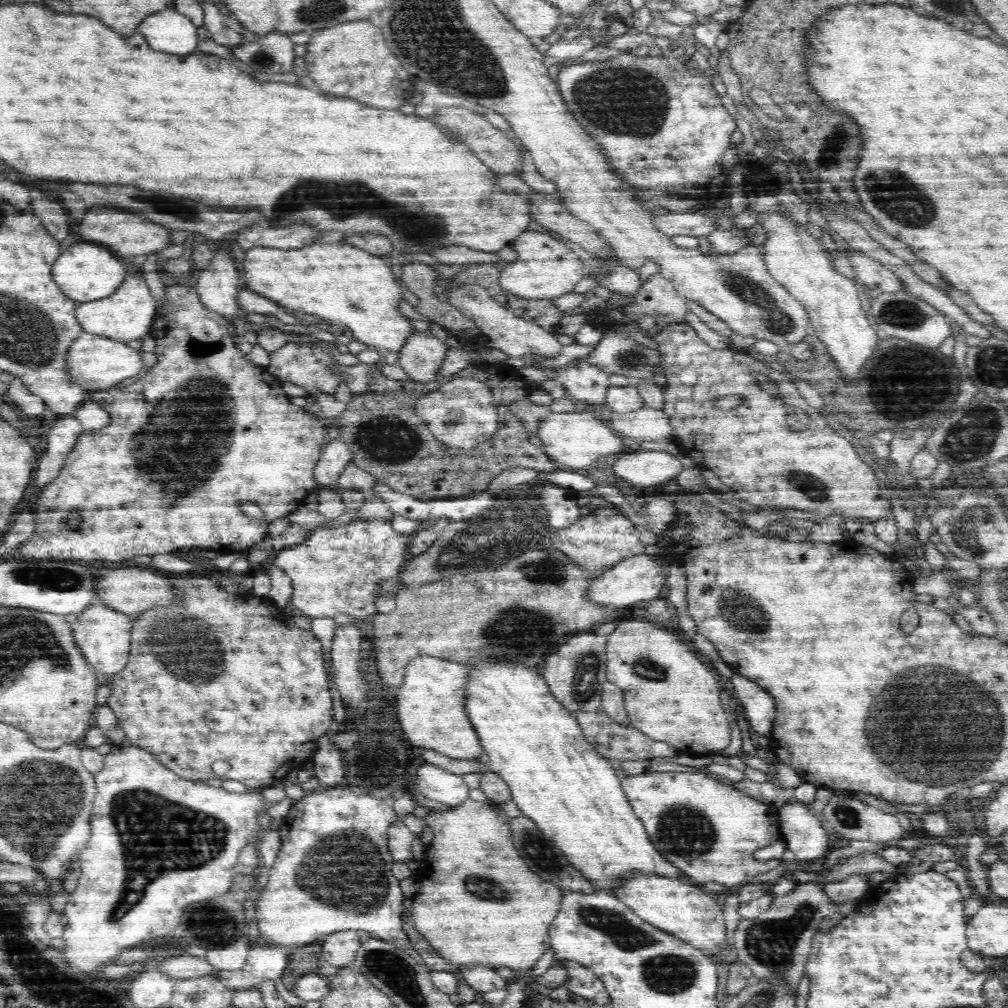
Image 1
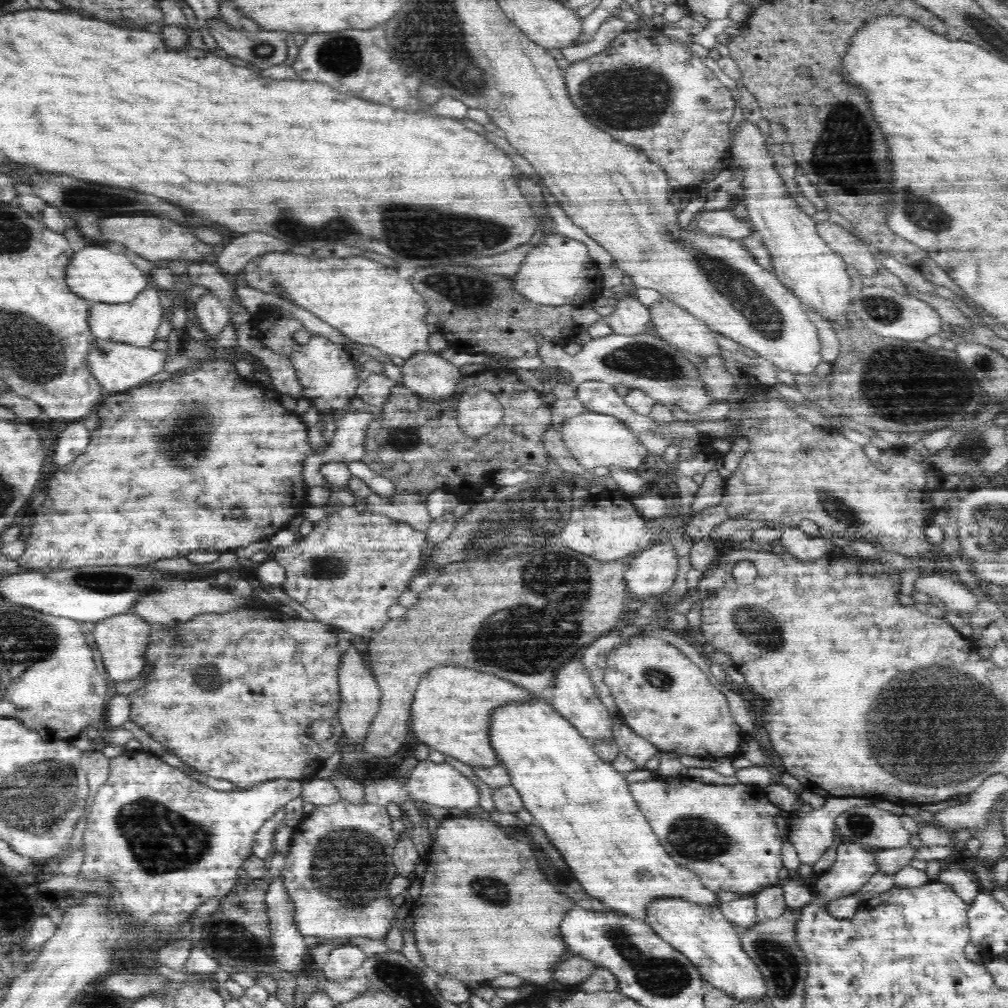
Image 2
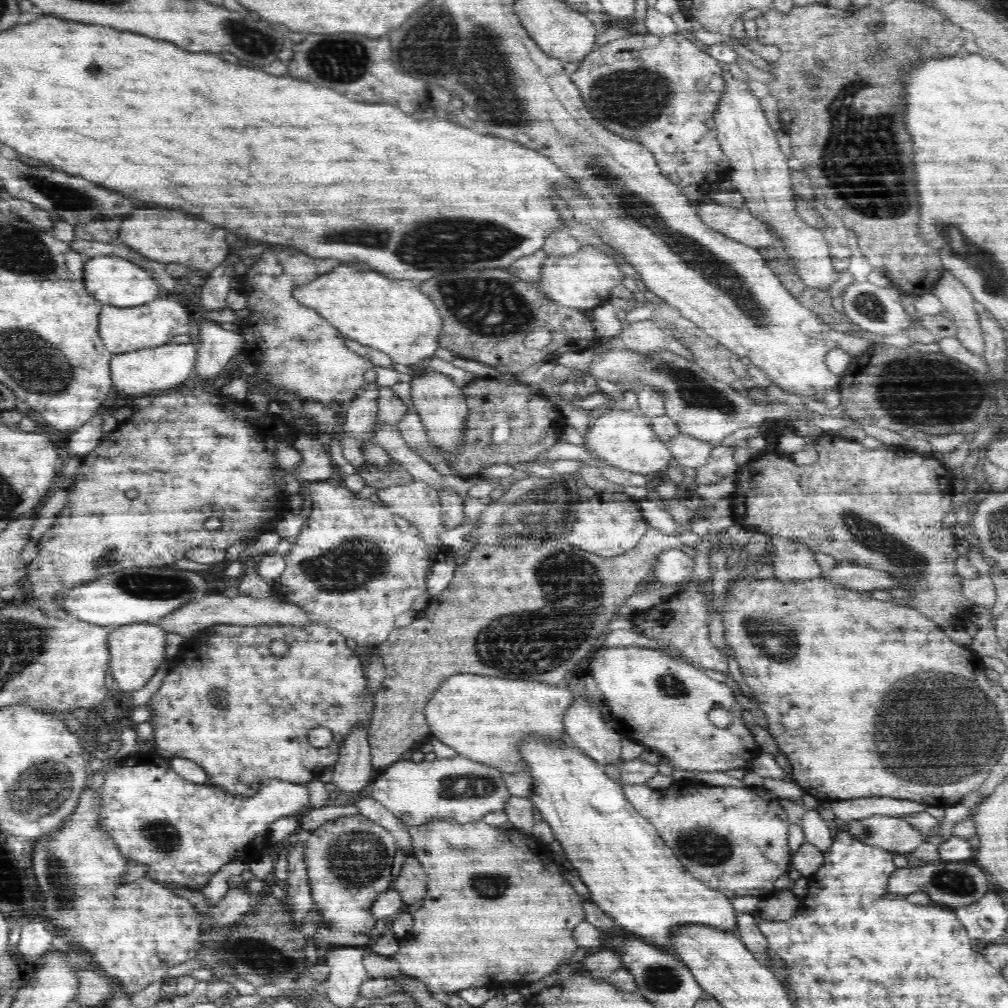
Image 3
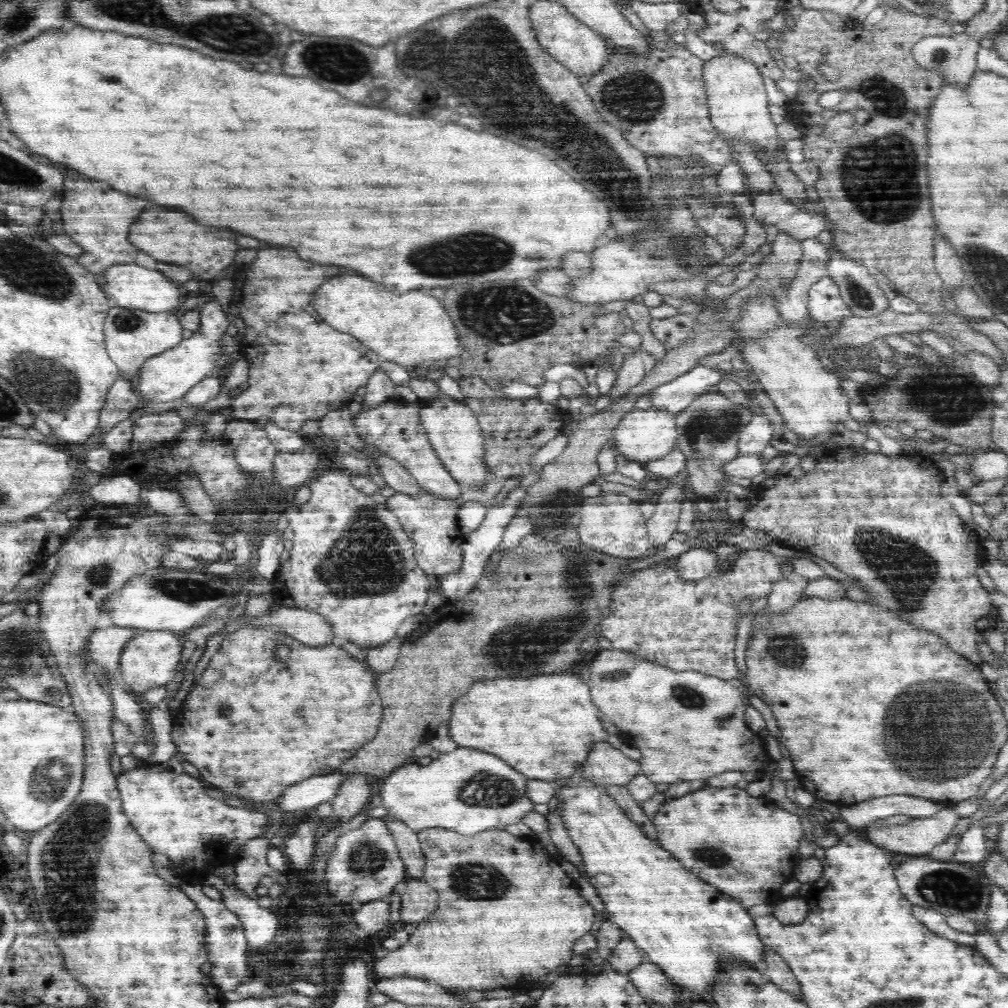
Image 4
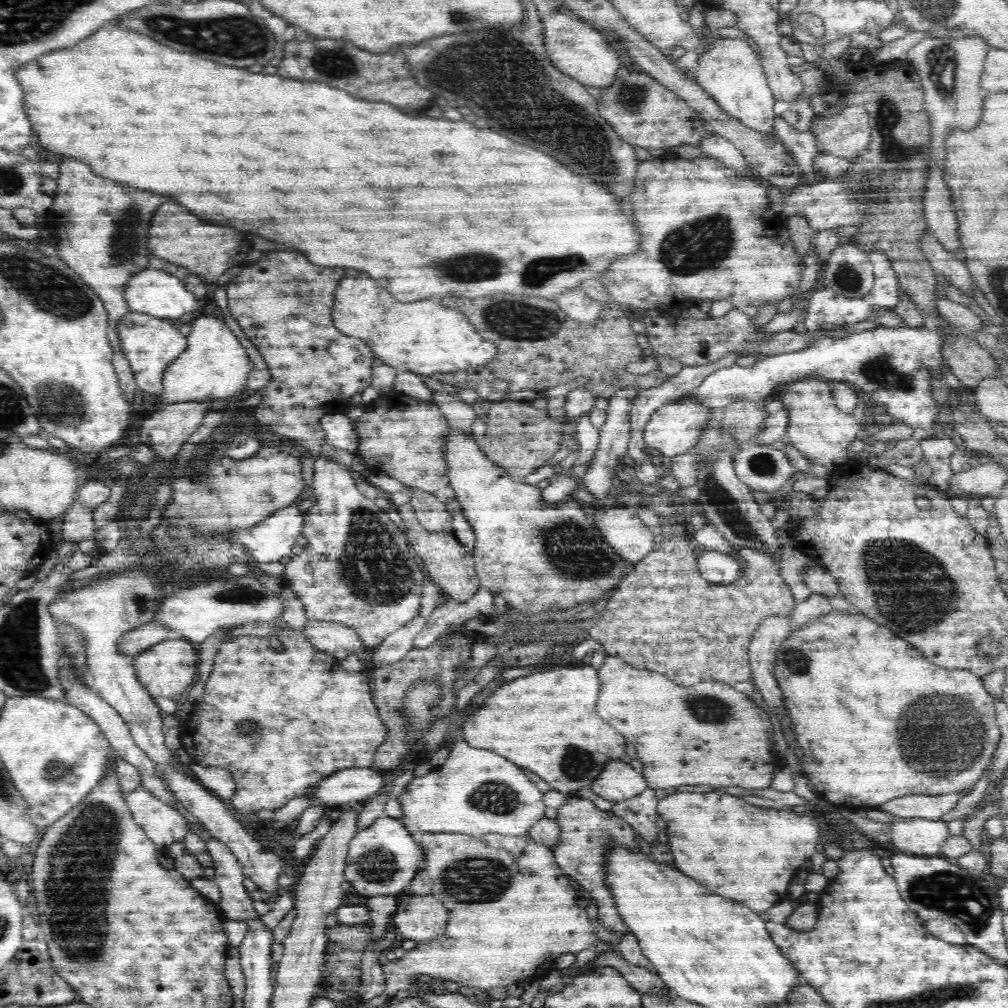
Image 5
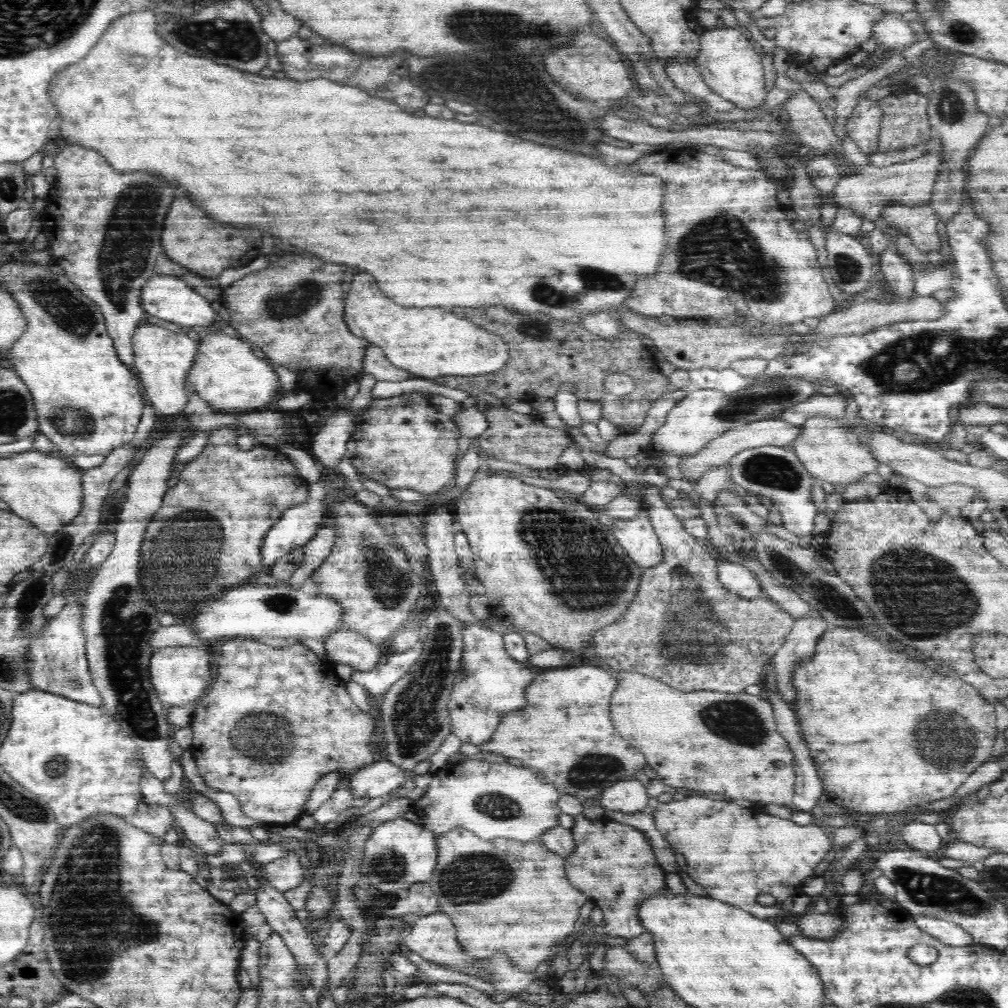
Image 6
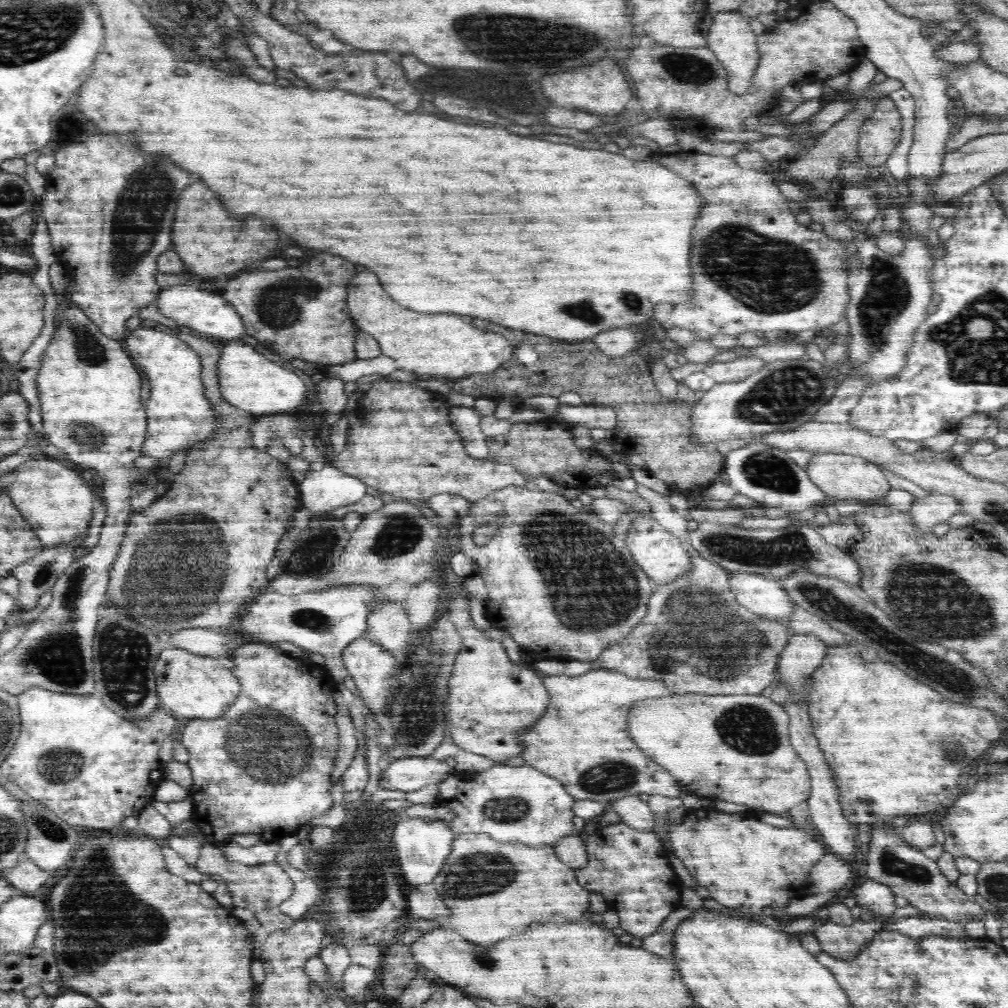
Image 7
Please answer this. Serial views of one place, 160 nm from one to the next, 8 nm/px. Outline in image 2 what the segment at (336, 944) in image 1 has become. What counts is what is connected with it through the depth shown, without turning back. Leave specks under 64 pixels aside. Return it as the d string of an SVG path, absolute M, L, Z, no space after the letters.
M353 942L334 948L323 967L325 978L332 982L352 979L352 972L360 968L366 958L365 953Z

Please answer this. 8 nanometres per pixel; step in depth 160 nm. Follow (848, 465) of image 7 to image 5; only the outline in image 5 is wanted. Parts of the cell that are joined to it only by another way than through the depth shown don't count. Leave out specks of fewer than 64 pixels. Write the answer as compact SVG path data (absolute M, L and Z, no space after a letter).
M806 376L802 380L792 380L790 384L784 384L780 392L780 402L788 414L784 439L796 447L810 464L834 470L849 462L848 448L857 439L860 424L853 415L844 414L835 405L832 386L828 386L824 379Z

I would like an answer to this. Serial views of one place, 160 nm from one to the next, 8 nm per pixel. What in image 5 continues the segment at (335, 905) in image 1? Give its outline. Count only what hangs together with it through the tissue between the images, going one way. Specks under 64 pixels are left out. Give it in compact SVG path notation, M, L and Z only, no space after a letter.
M380 817L366 830L358 831L348 844L346 856L345 880L348 880L356 892L366 896L395 895L401 894L408 888L410 881L420 872L425 870L424 851L418 847L417 835L412 834L400 819L392 817Z

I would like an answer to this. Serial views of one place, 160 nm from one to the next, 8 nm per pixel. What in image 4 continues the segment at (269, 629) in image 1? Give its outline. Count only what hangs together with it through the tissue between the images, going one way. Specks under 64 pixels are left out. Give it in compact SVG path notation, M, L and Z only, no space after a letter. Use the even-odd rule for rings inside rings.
M253 626L240 628L236 634L232 632L231 635L228 634L222 640L220 650L217 650L216 654L212 656L204 676L198 680L198 684L190 692L188 700L184 702L184 720L182 720L182 724L176 722L173 726L174 732L172 732L176 748L180 752L180 756L177 757L196 766L202 776L202 782L206 782L208 786L222 791L226 796L232 796L238 801L248 801L254 804L270 803L283 796L282 790L286 786L308 780L311 776L327 775L336 771L336 768L340 768L349 758L356 756L357 750L362 748L364 744L374 740L383 718L383 705L375 686L375 678L371 670L368 670L368 666L364 666L364 663L358 662L355 658L350 658L340 646L328 646L327 644L310 646L302 644L299 640L287 634L280 634L280 632L274 634L272 630L257 629ZM280 640L288 644L291 649L292 666L284 666L284 662L276 660L270 654L274 644L280 642Z

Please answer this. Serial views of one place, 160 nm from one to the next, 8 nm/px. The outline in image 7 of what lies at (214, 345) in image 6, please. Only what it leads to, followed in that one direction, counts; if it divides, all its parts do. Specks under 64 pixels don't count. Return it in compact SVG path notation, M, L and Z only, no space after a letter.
M242 341L224 344L222 358L218 360L218 383L223 400L258 417L295 412L308 393L306 378L298 371L266 359L258 350Z

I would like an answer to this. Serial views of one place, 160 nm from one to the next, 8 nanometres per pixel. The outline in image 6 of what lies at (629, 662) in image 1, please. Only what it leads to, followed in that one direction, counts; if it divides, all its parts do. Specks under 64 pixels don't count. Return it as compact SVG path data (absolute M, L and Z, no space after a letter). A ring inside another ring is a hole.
M636 672L612 675L620 682L611 700L612 722L618 734L646 756L648 764L654 772L658 772L662 782L702 793L726 794L730 798L744 799L754 804L792 807L796 786L794 753L778 733L774 709L768 699L746 692L681 692L660 680ZM774 762L783 762L783 766L775 767Z

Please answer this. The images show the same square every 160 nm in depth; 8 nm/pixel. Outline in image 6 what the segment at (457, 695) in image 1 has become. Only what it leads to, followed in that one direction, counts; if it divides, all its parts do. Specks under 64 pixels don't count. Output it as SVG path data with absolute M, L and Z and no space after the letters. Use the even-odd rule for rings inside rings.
M590 664L546 670L544 674L538 674L538 678L526 690L524 696L528 698L528 704L512 712L506 712L491 740L482 742L478 747L482 751L516 758L521 760L524 766L536 771L540 770L561 795L571 795L580 801L596 798L603 794L604 788L622 780L623 777L634 777L636 772L644 770L646 766L646 758L634 746L626 744L626 740L614 730L614 724L610 720L610 696L614 695L614 688L618 688L618 682L610 671L604 671L600 666L590 666ZM580 752L582 752L582 768L586 768L586 772L568 774L570 768L576 764Z

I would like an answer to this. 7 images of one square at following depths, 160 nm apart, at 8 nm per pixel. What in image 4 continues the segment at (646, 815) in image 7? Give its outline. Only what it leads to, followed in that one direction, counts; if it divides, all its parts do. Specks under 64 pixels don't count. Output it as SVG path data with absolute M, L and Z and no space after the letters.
M608 742L596 744L596 748L590 750L587 756L584 762L586 766L582 766L582 776L594 784L627 787L634 776L641 772L639 761L628 758Z

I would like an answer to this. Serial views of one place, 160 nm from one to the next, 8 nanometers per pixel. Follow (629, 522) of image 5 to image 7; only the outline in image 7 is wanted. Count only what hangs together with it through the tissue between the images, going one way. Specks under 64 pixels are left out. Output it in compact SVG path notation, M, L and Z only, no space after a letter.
M638 512L630 514L631 524L627 533L626 546L638 566L656 582L656 584L670 584L675 577L690 572L690 555L686 554L683 542L668 532L652 516L641 516Z

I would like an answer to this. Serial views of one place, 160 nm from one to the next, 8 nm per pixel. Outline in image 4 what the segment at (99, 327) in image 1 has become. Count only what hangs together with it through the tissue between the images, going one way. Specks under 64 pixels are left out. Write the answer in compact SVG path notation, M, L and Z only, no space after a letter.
M113 304L104 322L104 340L110 358L118 365L126 378L134 378L142 368L144 360L166 352L183 341L180 318L173 311L146 312L134 308L124 308Z

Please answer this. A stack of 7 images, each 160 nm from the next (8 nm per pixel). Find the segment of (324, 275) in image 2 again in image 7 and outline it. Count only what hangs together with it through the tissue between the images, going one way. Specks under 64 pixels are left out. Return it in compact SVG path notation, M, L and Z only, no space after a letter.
M364 270L354 280L350 280L347 305L351 319L357 328L372 335L381 348L381 353L390 358L426 358L426 374L430 376L450 376L463 378L470 375L494 372L510 360L513 350L506 338L482 332L466 324L460 316L452 314L418 314L408 308L398 306L390 296L386 296L374 272Z

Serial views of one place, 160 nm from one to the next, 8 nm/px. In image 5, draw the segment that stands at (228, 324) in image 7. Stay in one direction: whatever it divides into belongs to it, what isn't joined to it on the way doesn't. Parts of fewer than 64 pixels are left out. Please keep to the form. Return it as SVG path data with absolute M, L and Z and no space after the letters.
M150 267L142 270L142 272L132 274L130 280L126 282L123 294L126 295L126 303L133 312L169 321L179 320L184 314L190 314L190 312L198 316L202 312L202 306L204 306L198 302L193 293L188 291L188 288L179 278Z

